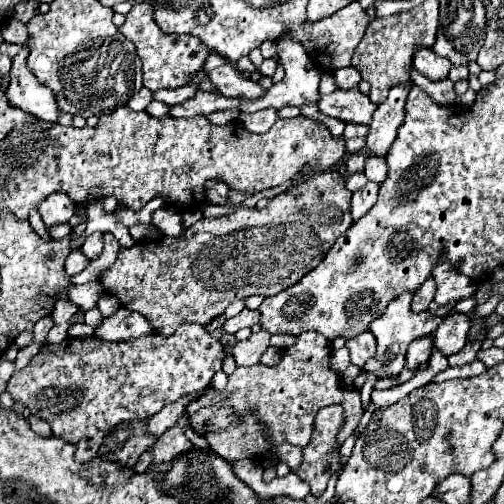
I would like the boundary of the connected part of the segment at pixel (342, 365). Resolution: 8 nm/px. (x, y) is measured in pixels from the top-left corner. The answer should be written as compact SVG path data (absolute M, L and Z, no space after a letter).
M346 347L332 351L332 355L330 355L330 369L332 371L336 371L338 375L342 375L348 365L350 365L350 355L348 355Z

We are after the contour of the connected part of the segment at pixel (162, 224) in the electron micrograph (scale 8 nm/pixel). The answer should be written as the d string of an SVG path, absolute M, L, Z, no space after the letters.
M160 207L158 211L154 211L152 223L168 237L178 237L184 231L182 215L178 211L174 211L172 207Z

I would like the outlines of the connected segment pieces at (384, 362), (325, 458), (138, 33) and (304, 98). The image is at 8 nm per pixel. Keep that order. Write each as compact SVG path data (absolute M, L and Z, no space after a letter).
M404 291L402 295L398 295L398 299L390 301L386 311L374 319L370 323L370 331L374 333L376 341L378 341L378 349L376 349L376 357L370 359L362 371L368 371L368 373L374 373L376 377L382 377L382 375L398 375L404 365L406 365L406 349L408 345L414 341L414 339L420 339L420 337L426 337L426 335L432 335L436 331L436 327L442 323L442 317L438 315L432 315L428 309L426 311L420 311L420 313L414 313L412 307L412 291Z
M338 405L322 407L314 417L314 435L310 443L302 449L302 463L296 469L296 475L312 485L312 495L322 495L330 477L342 471L342 457L334 451L334 439L338 427L342 427L344 409Z
M140 1L132 5L132 11L126 15L126 21L118 31L130 39L136 47L138 57L142 59L144 69L144 87L150 91L158 89L178 89L184 85L198 85L192 81L194 75L206 75L204 73L204 61L210 55L210 49L192 35L162 35L160 27L154 21L154 7L150 1Z
M284 35L282 39L278 39L276 45L278 45L278 59L282 61L282 65L284 65L284 69L286 69L284 79L282 79L278 85L270 87L262 99L242 101L240 111L256 113L256 111L268 109L268 107L280 109L280 107L284 107L284 105L294 105L294 107L302 107L302 105L306 105L306 103L318 105L318 99L320 99L318 87L320 87L320 77L322 77L322 75L320 75L320 71L314 67L314 63L310 61L310 57L306 55L304 47L302 47L300 43L296 43L296 41L292 41L288 35Z

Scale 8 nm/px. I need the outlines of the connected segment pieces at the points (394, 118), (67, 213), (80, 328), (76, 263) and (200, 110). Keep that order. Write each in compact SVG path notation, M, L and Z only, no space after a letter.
M396 85L390 89L388 99L378 105L372 115L368 131L368 151L372 155L384 157L396 139L396 131L404 119L404 103L410 93L410 85Z
M52 193L46 197L46 201L42 201L38 205L38 211L40 211L46 227L52 227L58 223L66 223L74 215L74 203L70 203L68 195Z
M74 323L68 330L68 336L71 338L84 339L93 335L94 328L88 327L86 323Z
M72 251L72 253L68 255L68 259L66 259L66 273L68 273L68 275L76 275L76 273L80 273L86 265L88 265L88 259L86 259L80 251Z
M198 89L194 97L190 97L188 101L182 101L178 105L172 105L168 115L180 119L180 117L196 117L196 115L208 115L220 109L238 109L242 99L228 99L224 95L216 95L216 93L208 93Z

